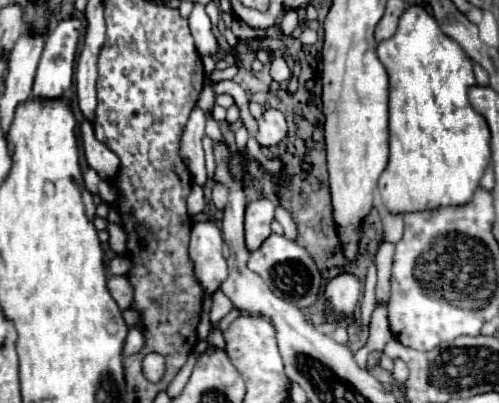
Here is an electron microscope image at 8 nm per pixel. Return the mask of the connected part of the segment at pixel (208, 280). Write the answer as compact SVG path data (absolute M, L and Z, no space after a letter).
M196 222L190 240L190 258L196 266L196 278L206 294L214 294L228 276L226 258L222 256L222 234L214 222Z

